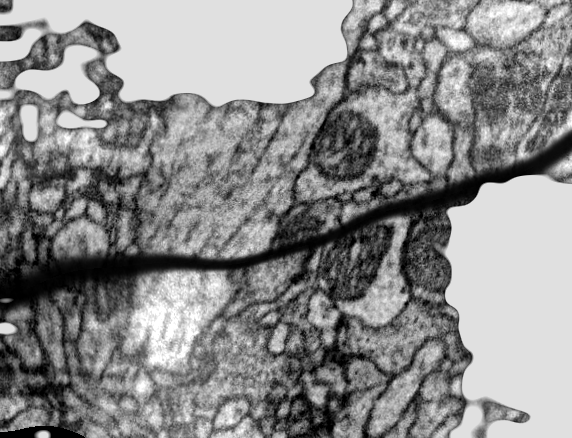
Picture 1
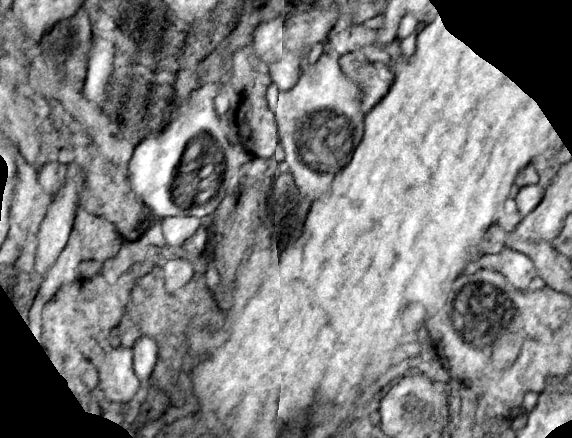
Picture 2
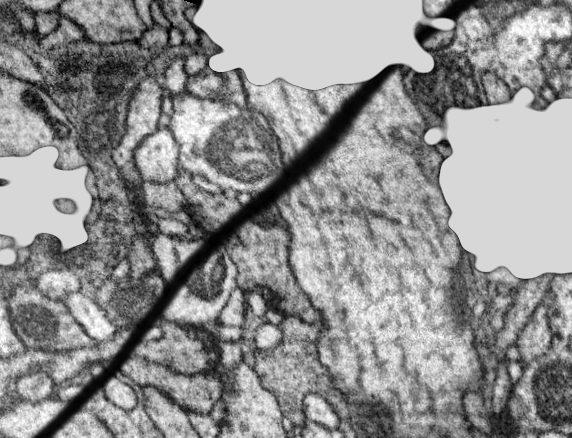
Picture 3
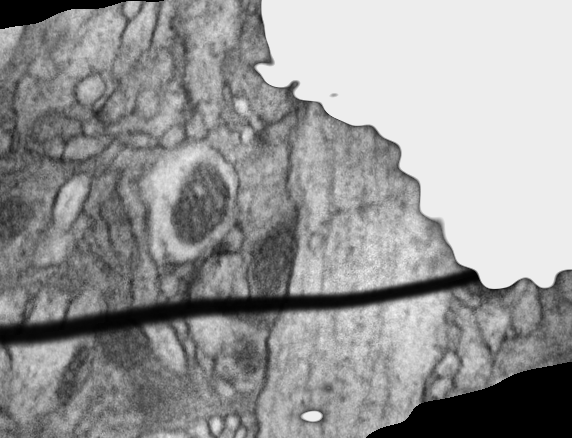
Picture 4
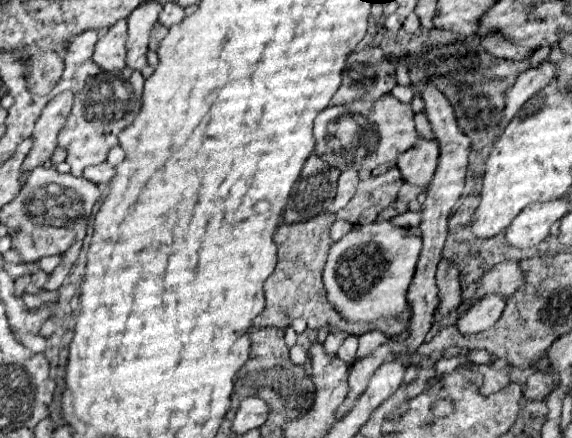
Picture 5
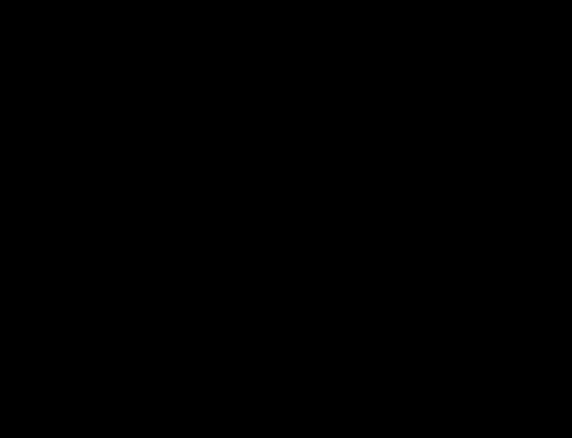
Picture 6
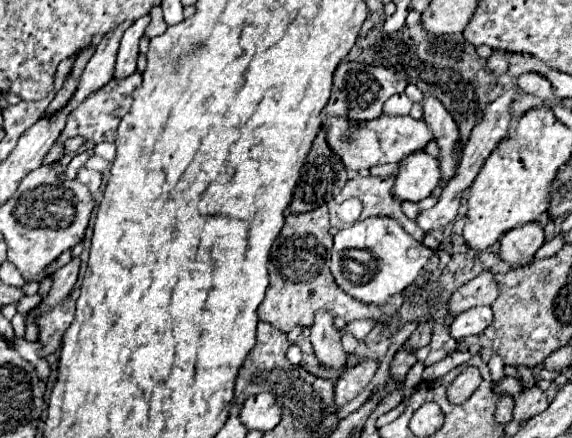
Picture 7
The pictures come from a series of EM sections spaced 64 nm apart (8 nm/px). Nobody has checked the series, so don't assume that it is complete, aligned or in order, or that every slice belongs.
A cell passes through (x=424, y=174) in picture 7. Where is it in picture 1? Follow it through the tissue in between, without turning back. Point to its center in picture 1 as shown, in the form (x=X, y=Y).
(x=433, y=146)

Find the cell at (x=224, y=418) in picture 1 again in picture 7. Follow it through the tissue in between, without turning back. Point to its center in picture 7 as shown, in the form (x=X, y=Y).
(x=259, y=413)

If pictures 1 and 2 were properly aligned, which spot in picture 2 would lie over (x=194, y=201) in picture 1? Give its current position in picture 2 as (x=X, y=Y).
(x=371, y=295)

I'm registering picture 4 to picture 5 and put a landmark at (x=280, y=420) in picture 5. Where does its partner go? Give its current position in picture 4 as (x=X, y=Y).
(x=240, y=34)

